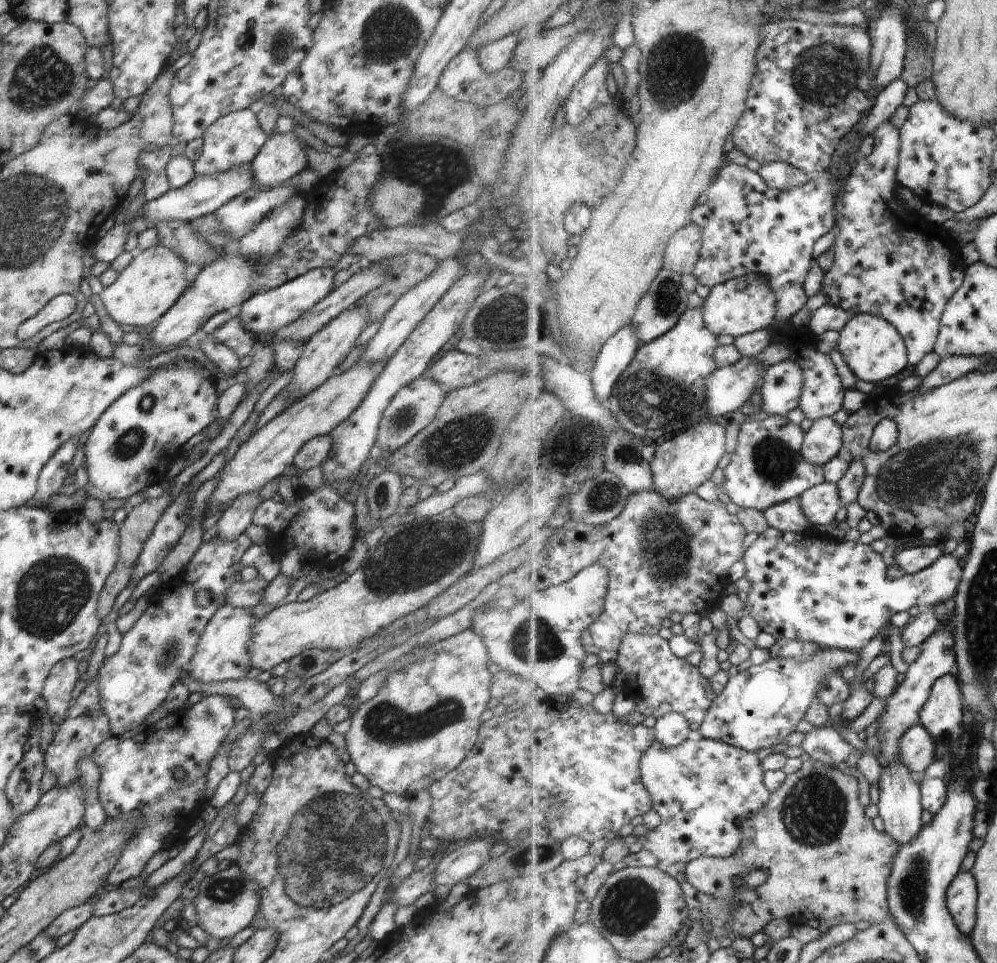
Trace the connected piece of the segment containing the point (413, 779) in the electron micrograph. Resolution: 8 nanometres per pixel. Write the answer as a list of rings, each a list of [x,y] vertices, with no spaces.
[[[466,629],[457,635],[438,641],[435,645],[430,645],[426,648],[422,647],[419,650],[419,657],[407,653],[390,663],[390,668],[376,696],[353,708],[351,717],[349,718],[351,726],[345,734],[345,750],[350,754],[350,760],[356,767],[355,772],[364,775],[372,786],[378,786],[385,793],[394,792],[397,795],[410,797],[414,796],[417,792],[426,791],[432,783],[440,781],[443,776],[446,776],[447,772],[454,770],[464,760],[466,754],[474,748],[481,725],[480,716],[482,716],[482,712],[494,704],[489,689],[494,673],[491,671],[491,660],[486,645],[482,637],[472,629]]]

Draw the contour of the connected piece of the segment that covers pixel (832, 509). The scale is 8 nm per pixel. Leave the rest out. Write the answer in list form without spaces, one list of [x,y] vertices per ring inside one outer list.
[[[826,481],[801,494],[805,511],[813,525],[821,528],[823,524],[835,524],[836,514],[848,506],[843,501],[839,483]]]

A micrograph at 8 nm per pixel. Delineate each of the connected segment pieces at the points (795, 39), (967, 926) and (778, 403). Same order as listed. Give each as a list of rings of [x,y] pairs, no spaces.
[[[788,19],[766,22],[761,34],[764,43],[758,53],[757,74],[749,92],[747,111],[733,132],[734,148],[740,148],[762,165],[784,161],[817,179],[831,170],[841,142],[858,126],[865,112],[874,108],[877,79],[871,72],[871,32],[868,25],[817,25]]]
[[[961,871],[949,890],[949,907],[958,928],[972,936],[979,917],[980,888],[972,871]]]
[[[792,358],[770,367],[762,384],[763,409],[770,415],[788,417],[801,406],[805,381],[805,368]]]

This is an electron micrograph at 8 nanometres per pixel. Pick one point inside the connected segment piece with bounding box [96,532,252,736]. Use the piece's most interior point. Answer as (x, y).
(153, 655)

